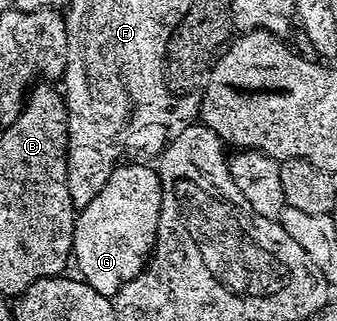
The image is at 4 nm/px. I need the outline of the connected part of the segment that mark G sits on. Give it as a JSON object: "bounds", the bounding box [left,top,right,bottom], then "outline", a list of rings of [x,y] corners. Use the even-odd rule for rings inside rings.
{"bounds":[73,162,161,297],"outline":[[[122,162],[107,178],[107,186],[76,213],[73,226],[73,254],[80,279],[99,294],[114,297],[127,282],[137,277],[157,242],[161,213],[161,183],[156,171],[145,162]]]}

